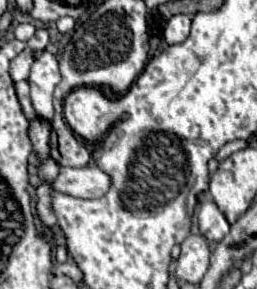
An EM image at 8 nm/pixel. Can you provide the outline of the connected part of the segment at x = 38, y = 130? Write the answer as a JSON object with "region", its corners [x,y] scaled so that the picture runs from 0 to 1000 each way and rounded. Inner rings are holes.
{"region":[[[163,408],[117,415],[117,491],[125,491],[125,526],[148,540],[156,561],[179,561],[187,540],[195,540],[187,478],[195,478],[195,422],[171,422]]]}

